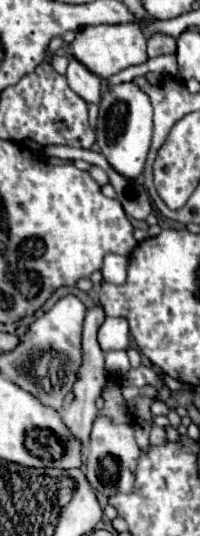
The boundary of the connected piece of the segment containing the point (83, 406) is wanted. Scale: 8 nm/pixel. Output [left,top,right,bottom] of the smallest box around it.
[63,306,107,446]

